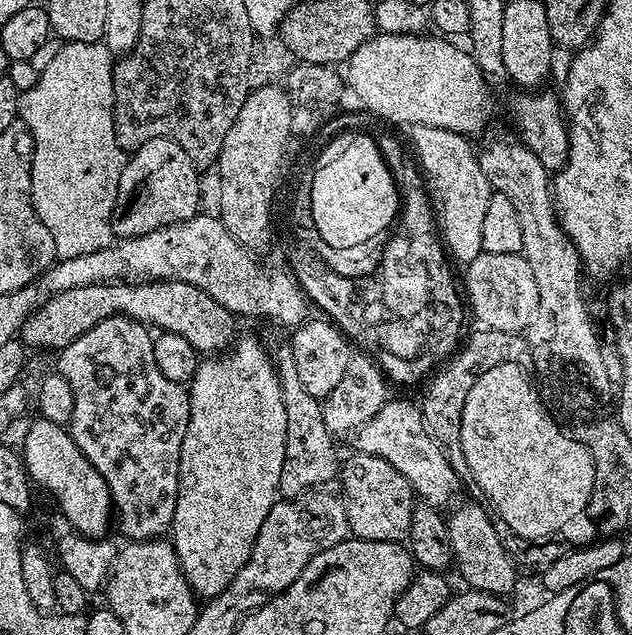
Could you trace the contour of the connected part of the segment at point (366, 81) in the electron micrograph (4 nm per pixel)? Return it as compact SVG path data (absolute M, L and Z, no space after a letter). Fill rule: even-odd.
M381 33L371 38L353 53L353 57L351 57L346 64L345 70L347 70L347 75L345 71L345 81L348 90L350 91L351 89L353 91L354 95L361 101L363 105L361 107L366 112L369 112L370 114L375 113L391 123L405 125L405 127L412 127L417 124L433 125L435 128L445 128L449 129L451 132L459 132L468 137L475 137L475 134L481 132L486 127L495 109L495 103L489 89L490 82L477 65L474 56L471 55L468 50L465 50L464 48L462 50L451 44L454 42L451 42L446 38L437 35L432 35L433 37L429 36L430 35L425 33L420 33L418 35Z

